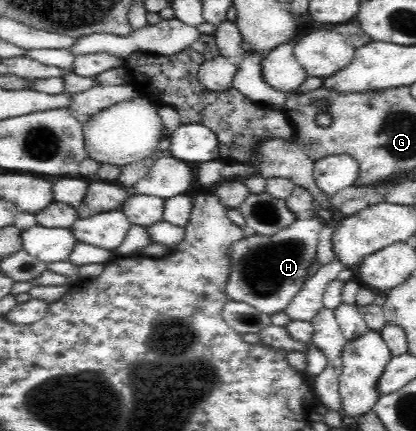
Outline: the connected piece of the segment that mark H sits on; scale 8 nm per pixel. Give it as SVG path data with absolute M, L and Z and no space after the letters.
M297 217L292 224L272 234L244 235L228 246L228 280L225 293L230 300L240 300L252 305L256 310L268 314L284 310L294 295L304 286L310 278L309 268L317 260L319 247L319 234L324 226L320 218Z

